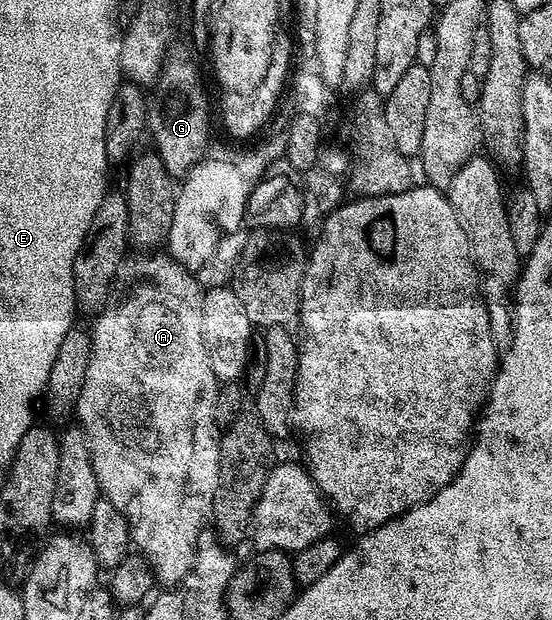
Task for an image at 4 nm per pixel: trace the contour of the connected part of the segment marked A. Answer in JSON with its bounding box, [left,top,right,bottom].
[75,253,219,585]

